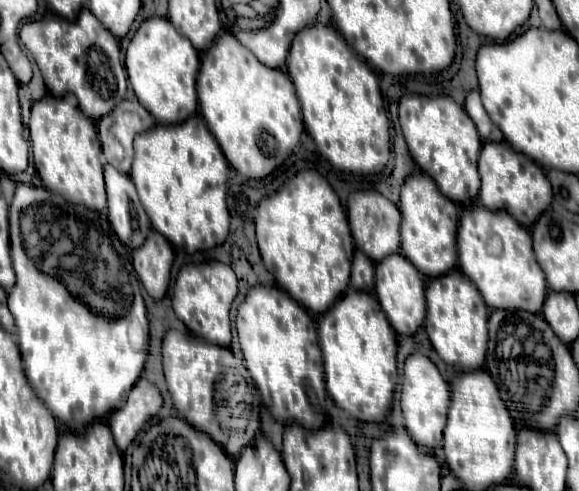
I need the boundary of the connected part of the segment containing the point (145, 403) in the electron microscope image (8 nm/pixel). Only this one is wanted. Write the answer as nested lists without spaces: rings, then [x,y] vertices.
[[[141,377],[129,397],[125,407],[115,409],[109,413],[109,429],[115,437],[115,443],[121,451],[125,451],[129,447],[129,443],[135,439],[135,435],[139,433],[139,429],[143,427],[143,423],[155,415],[163,405],[163,397],[159,393],[159,389],[147,381],[145,377]]]

